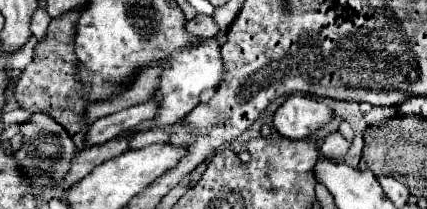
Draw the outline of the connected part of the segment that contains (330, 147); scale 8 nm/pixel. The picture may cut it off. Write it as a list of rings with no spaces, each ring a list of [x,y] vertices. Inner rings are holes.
[[[332,133],[324,139],[320,151],[324,153],[324,157],[328,157],[332,161],[342,161],[348,153],[348,147],[350,147],[350,143],[340,133]]]

